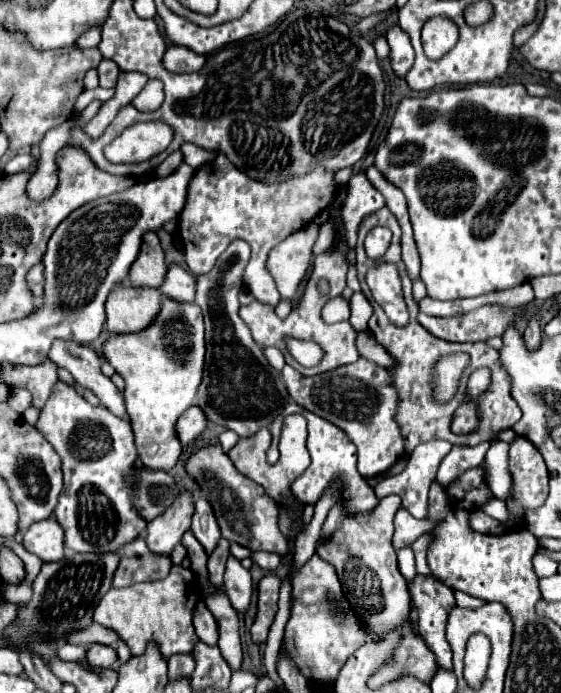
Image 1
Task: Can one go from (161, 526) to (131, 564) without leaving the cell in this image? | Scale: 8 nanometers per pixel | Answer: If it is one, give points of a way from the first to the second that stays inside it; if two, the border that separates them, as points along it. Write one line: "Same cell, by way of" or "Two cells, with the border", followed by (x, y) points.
Two cells, with the border (144, 534), (148, 547), (154, 553), (170, 554)

